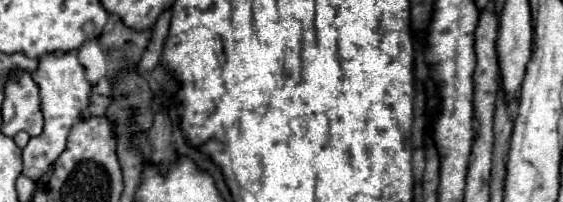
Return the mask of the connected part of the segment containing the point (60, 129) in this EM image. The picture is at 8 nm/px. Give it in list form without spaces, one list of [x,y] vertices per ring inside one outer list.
[[[71,52],[65,54],[47,54],[39,58],[39,68],[33,72],[35,82],[39,84],[39,96],[41,96],[41,108],[45,114],[45,126],[43,132],[27,142],[23,148],[23,174],[31,178],[33,182],[41,180],[43,174],[47,174],[57,160],[59,152],[63,152],[67,134],[73,128],[73,124],[81,118],[85,108],[89,106],[89,94],[91,84],[85,78],[85,70],[79,64],[77,56]]]

